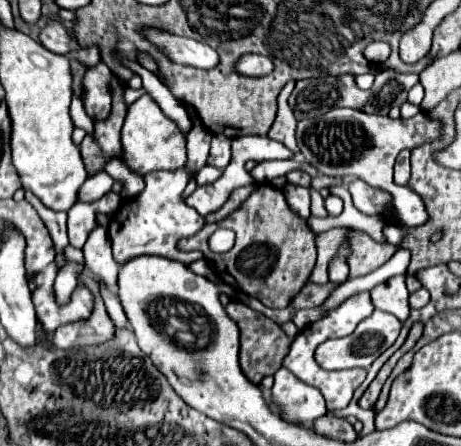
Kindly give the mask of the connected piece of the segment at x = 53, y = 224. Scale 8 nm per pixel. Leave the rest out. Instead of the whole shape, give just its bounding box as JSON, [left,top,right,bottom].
[25,191,69,269]

